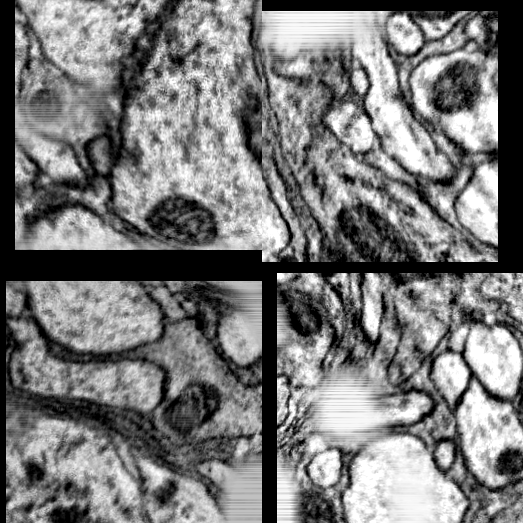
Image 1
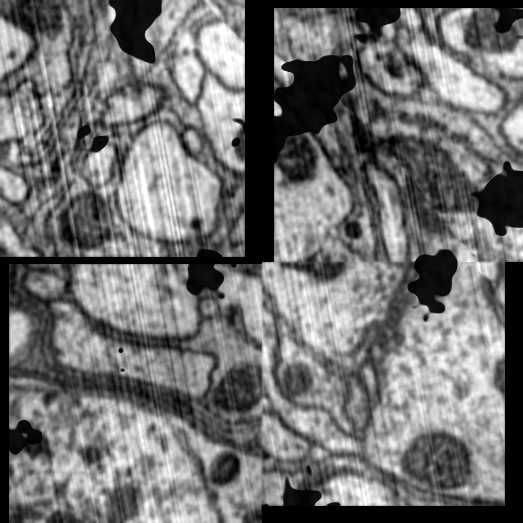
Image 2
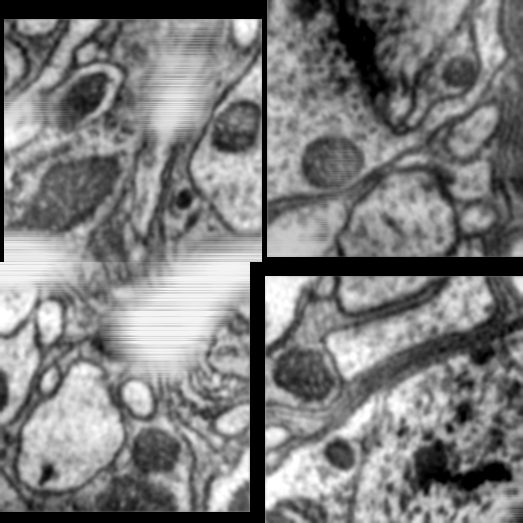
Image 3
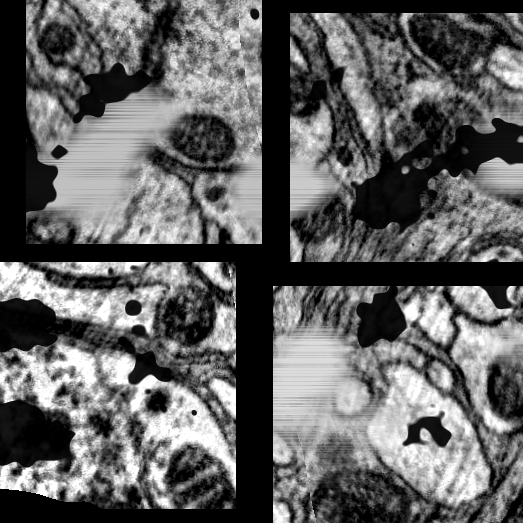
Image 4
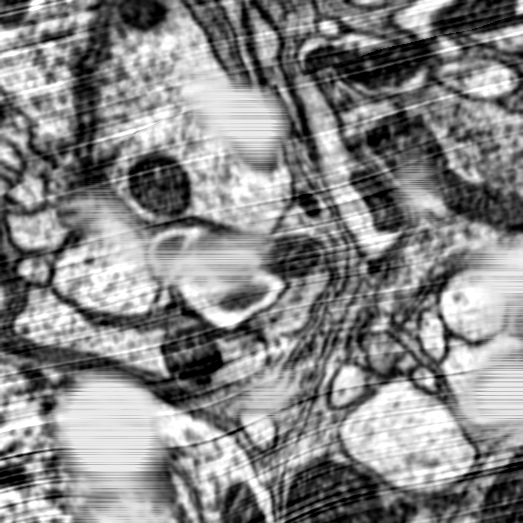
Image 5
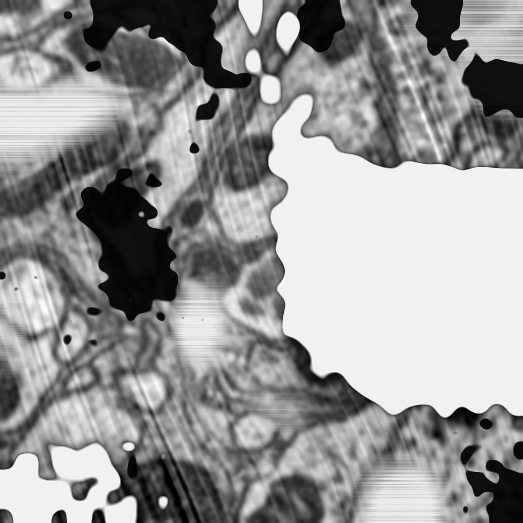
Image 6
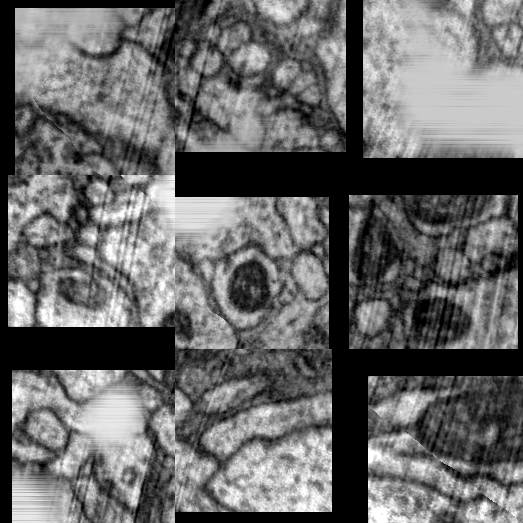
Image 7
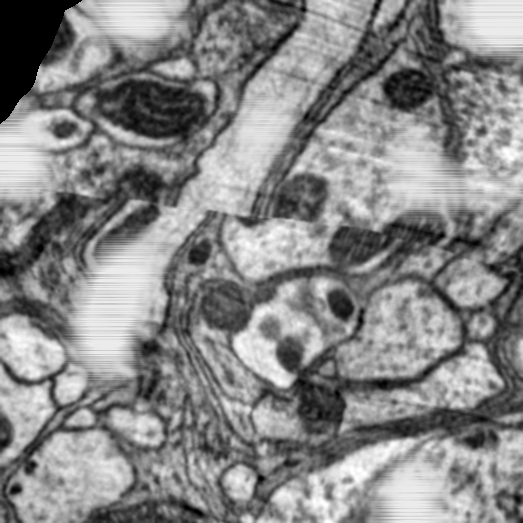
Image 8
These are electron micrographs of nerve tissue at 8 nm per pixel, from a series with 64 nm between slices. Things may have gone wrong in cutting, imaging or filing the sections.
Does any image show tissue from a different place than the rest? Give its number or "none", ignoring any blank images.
7

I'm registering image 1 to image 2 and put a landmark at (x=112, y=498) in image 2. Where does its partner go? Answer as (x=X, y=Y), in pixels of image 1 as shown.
(x=50, y=520)

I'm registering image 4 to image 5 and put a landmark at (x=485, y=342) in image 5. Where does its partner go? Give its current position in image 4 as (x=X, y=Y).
(x=495, y=327)

